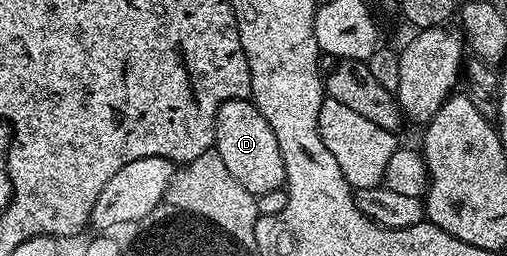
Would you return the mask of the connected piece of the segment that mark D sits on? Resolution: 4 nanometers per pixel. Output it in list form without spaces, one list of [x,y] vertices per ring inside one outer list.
[[[234,97],[219,106],[215,116],[214,152],[221,155],[225,167],[229,167],[229,175],[245,187],[245,191],[254,193],[256,197],[266,192],[284,188],[287,176],[285,163],[281,159],[281,147],[277,143],[277,135],[273,135],[273,127],[265,123],[265,115],[255,102],[250,99]]]

